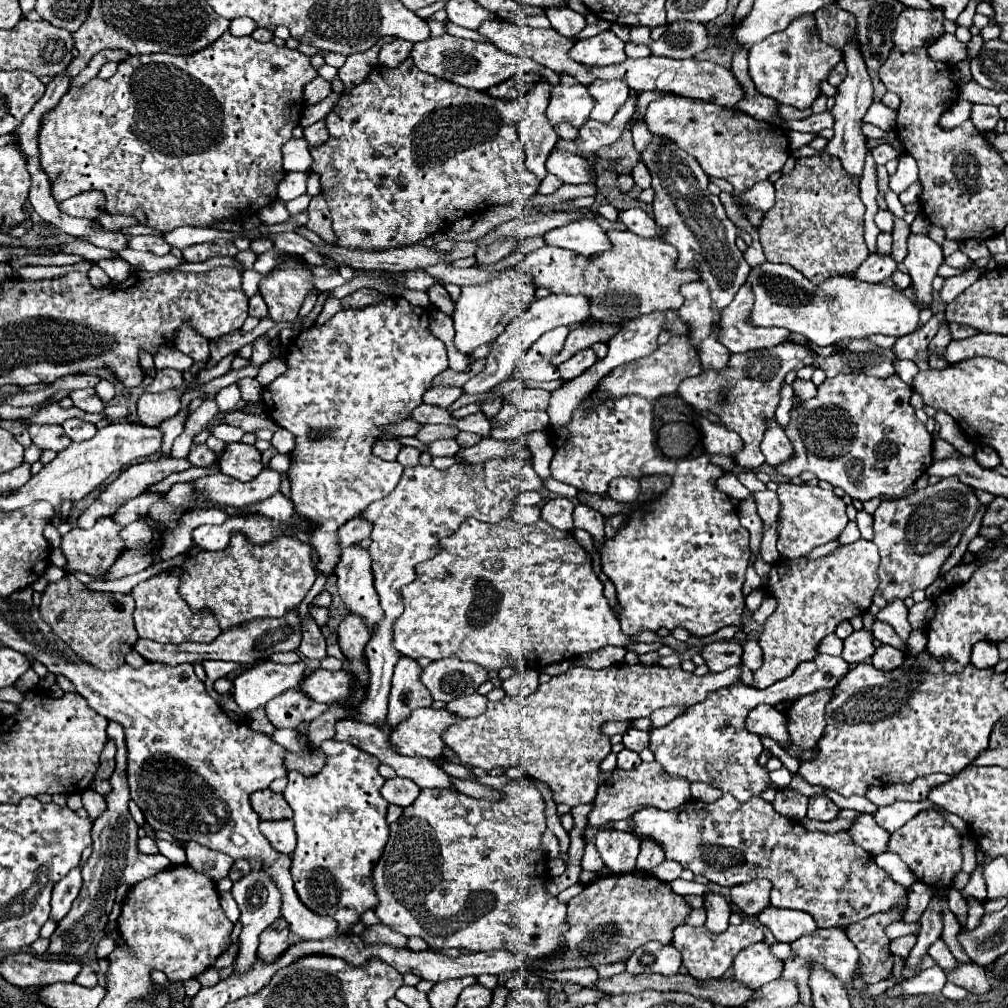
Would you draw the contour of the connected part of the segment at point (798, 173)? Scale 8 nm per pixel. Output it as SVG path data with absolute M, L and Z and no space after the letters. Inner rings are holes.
M828 155L802 157L788 175L782 175L774 183L774 187L776 205L768 215L764 215L758 229L766 259L772 263L792 265L812 283L824 283L832 275L852 275L868 255L868 247L864 243L864 203L860 201L856 179L844 171L840 159Z

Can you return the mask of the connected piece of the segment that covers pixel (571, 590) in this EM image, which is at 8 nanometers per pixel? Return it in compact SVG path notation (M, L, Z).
M468 519L464 525L460 525L460 529L456 533L452 533L450 537L440 539L442 551L434 557L428 559L424 563L420 563L420 567L416 567L416 579L408 585L402 587L402 601L404 601L404 613L396 619L396 623L392 625L394 629L394 639L392 639L392 647L412 659L418 657L428 657L432 661L436 659L446 659L446 657L458 657L460 661L472 661L478 663L482 667L486 667L488 671L492 669L502 669L502 667L514 667L514 669L544 669L546 665L564 661L564 659L572 659L578 657L582 653L590 653L590 651L598 651L604 649L606 645L622 645L628 647L632 641L628 635L624 635L620 631L620 623L612 611L612 607L608 605L606 597L604 597L604 585L598 579L598 575L594 573L592 567L592 559L586 553L584 557L584 547L574 539L572 533L566 531L558 531L556 527L550 527L544 521L538 521L534 525L522 525L514 519L504 519L496 525L490 523L482 523L476 519Z

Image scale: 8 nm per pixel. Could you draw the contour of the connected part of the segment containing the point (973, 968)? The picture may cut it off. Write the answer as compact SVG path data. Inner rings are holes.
M958 961L954 969L948 969L944 973L946 973L946 977L948 977L950 983L960 985L960 987L968 989L974 995L988 993L990 985L992 985L992 981L986 979L986 969L980 967L980 965L974 965L974 963L962 963L962 961Z

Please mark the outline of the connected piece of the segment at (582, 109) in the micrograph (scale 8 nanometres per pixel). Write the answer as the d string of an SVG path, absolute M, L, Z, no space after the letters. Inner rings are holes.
M560 73L558 77L560 83L552 87L546 115L554 129L558 129L562 121L570 123L574 129L580 129L590 119L594 99L588 95L588 87L578 83L572 75Z

